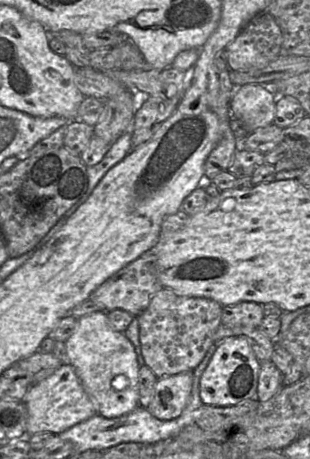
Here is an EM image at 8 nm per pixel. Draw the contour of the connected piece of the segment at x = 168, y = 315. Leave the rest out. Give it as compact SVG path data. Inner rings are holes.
M169 288L159 290L147 308L136 316L144 365L149 367L157 378L193 371L214 344L214 334L221 324L222 307L218 302L208 298L180 296Z

